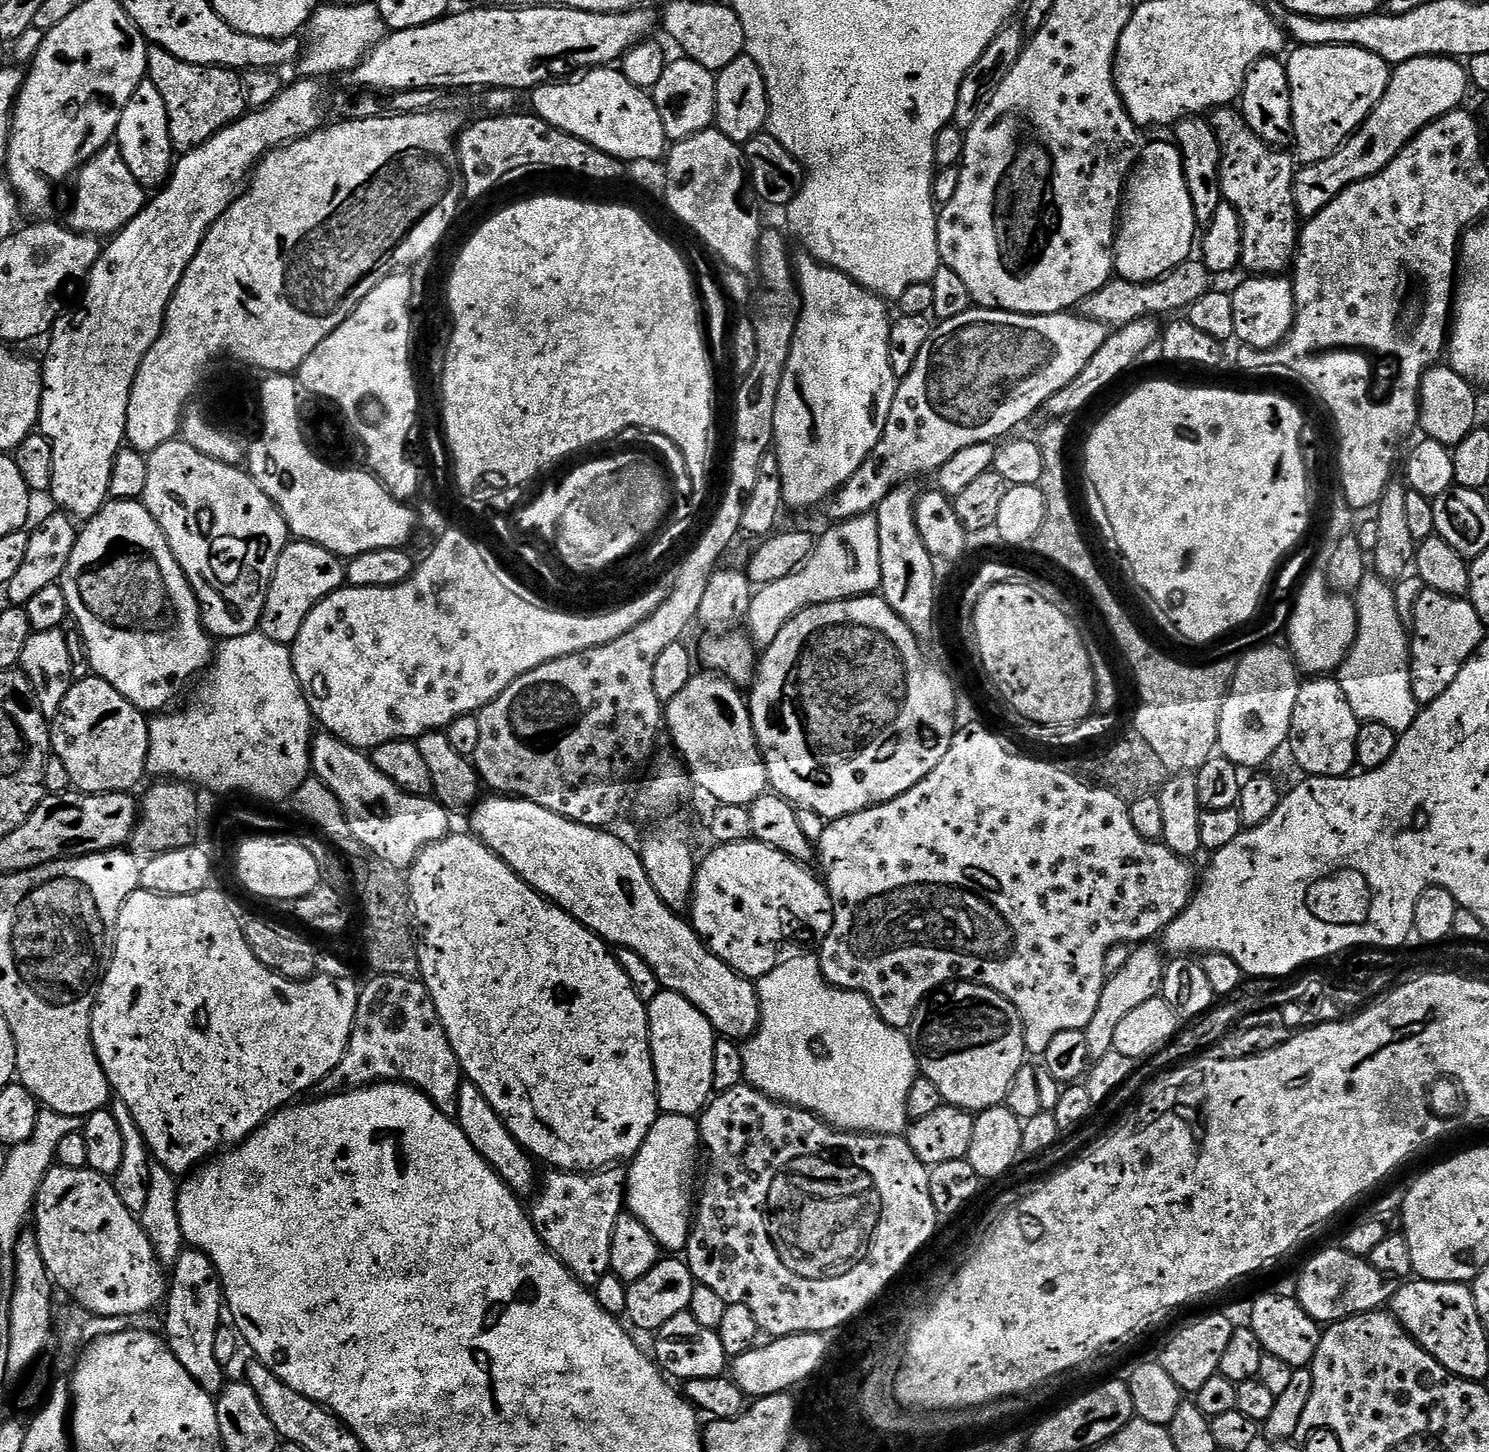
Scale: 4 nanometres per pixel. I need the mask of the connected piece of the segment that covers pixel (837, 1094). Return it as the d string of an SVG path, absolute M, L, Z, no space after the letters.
M815 955L792 956L781 959L774 970L770 970L765 976L759 977L756 984L756 993L760 999L760 1025L756 1027L756 1033L743 1041L744 1054L744 1078L759 1092L765 1092L771 1100L781 1104L790 1104L793 1108L801 1108L807 1112L813 1112L819 1116L825 1124L840 1129L841 1132L877 1132L883 1136L894 1136L903 1133L910 1121L906 1114L906 1094L910 1094L910 1086L914 1086L918 1075L916 1063L916 1051L912 1048L912 1041L899 1028L891 1028L880 1017L878 1010L860 992L851 992L845 988L835 988L825 980L820 972L820 962Z

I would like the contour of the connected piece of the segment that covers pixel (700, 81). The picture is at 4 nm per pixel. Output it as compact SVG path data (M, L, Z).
M687 58L673 59L664 67L662 78L658 78L655 88L651 89L650 95L656 104L658 114L662 118L664 135L669 141L685 140L694 134L704 132L713 127L716 119L716 76L709 68L702 67L698 62Z

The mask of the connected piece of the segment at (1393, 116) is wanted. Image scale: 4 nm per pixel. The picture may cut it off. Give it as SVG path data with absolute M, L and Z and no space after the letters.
M1423 56L1402 62L1392 68L1390 86L1374 106L1363 124L1348 137L1329 160L1303 165L1296 173L1296 210L1301 217L1317 216L1342 190L1354 182L1377 176L1427 124L1440 120L1448 112L1461 107L1464 95L1470 92L1465 65L1459 59L1446 56Z

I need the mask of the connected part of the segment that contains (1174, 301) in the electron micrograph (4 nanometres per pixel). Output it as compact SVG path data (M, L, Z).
M1189 258L1149 284L1129 284L1127 280L1113 278L1106 286L1087 296L1079 304L1078 312L1085 320L1098 322L1109 330L1122 328L1147 317L1184 314L1190 306L1194 306L1194 302L1198 302L1198 298L1202 298L1202 294L1206 294L1213 287L1212 280L1214 273L1204 264L1203 259Z

